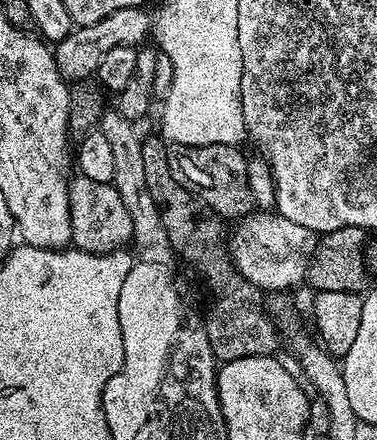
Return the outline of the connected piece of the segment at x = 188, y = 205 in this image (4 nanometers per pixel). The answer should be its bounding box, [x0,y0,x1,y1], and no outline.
[142,138,280,364]

